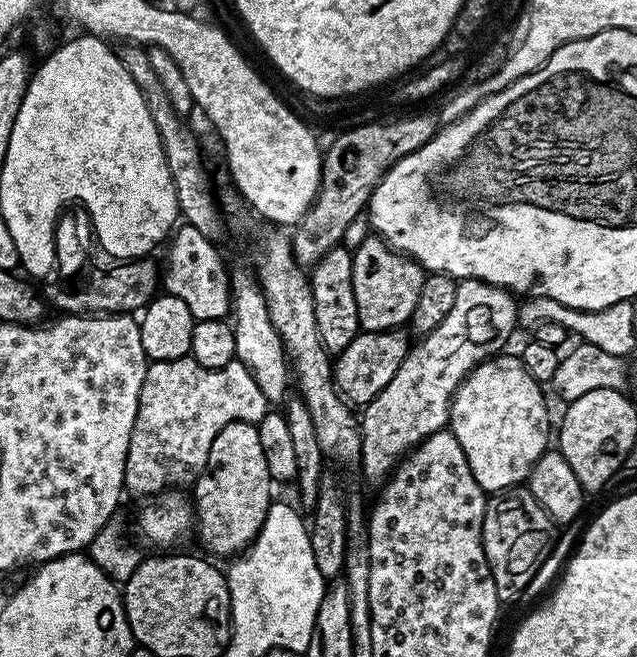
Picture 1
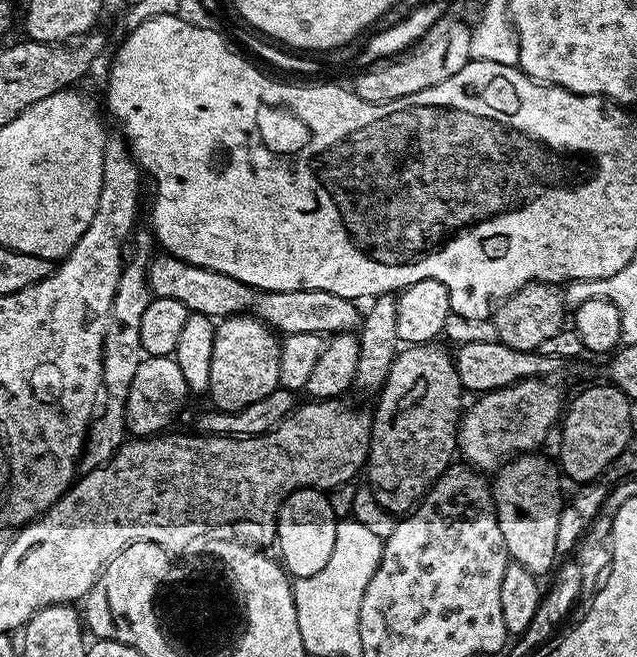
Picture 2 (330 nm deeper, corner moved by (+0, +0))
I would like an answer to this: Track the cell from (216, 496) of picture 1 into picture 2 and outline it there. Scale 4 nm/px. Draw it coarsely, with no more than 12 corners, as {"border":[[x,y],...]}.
{"border":[[247,314],[215,327],[207,390],[237,412],[280,387],[280,340]]}

